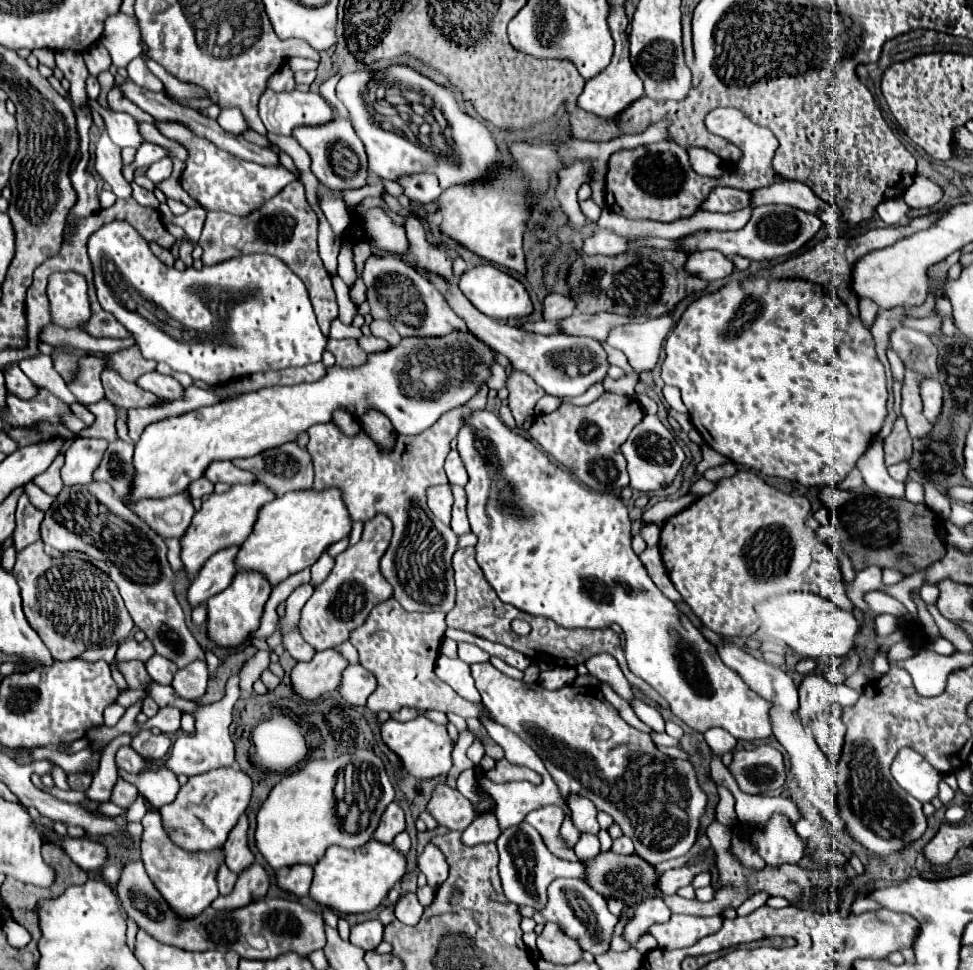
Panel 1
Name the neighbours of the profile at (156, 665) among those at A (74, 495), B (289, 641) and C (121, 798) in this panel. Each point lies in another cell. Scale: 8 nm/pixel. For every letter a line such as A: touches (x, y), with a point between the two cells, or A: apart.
A: touches (168, 658)
B: apart
C: apart

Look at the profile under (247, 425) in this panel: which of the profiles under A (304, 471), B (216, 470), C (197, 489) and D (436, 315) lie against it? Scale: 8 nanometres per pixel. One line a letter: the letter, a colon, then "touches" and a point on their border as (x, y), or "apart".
A: touches (263, 450)
B: touches (212, 461)
C: touches (193, 480)
D: touches (435, 335)

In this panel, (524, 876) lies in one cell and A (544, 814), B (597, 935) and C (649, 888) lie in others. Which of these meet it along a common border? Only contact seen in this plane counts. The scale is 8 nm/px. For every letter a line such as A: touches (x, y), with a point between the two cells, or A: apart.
A: touches (547, 846)
B: touches (547, 892)
C: touches (584, 869)

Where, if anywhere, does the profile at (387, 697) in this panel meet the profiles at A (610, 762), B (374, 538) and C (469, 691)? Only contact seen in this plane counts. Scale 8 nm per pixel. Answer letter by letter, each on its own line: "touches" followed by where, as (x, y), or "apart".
A: touches (488, 710)
B: touches (367, 617)
C: touches (449, 685)

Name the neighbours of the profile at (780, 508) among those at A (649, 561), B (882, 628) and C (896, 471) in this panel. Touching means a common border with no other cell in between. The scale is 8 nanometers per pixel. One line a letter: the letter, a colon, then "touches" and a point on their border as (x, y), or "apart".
A: touches (668, 575)
B: apart
C: apart

